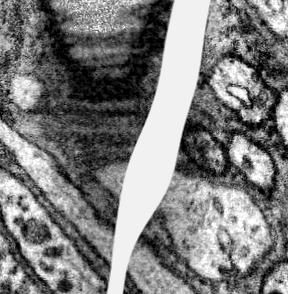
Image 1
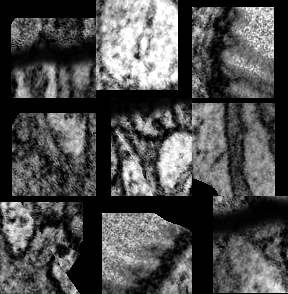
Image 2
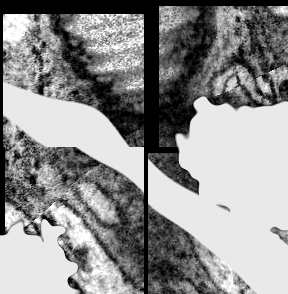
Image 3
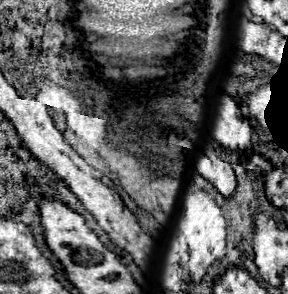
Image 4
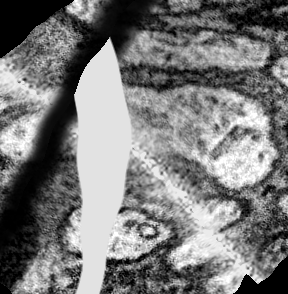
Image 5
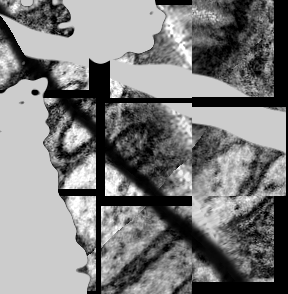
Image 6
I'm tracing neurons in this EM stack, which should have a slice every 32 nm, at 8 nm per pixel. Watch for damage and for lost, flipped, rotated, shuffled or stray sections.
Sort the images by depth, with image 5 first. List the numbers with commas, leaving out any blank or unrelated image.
5, 6, 4, 1, 2, 3

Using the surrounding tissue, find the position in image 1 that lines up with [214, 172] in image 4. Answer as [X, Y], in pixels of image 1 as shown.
[248, 159]

